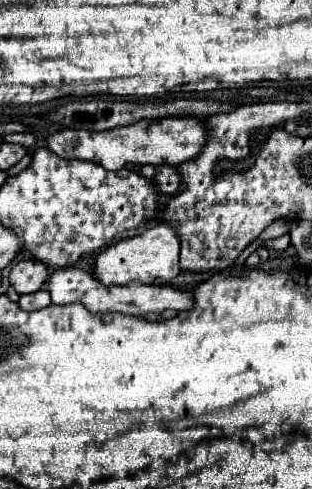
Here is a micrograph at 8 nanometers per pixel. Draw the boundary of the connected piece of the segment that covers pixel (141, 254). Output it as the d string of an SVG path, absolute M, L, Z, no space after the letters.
M154 224L142 230L138 236L120 240L110 244L96 260L94 276L102 284L114 284L114 286L124 286L130 282L142 282L142 284L152 284L156 280L170 282L180 274L178 266L178 252L180 252L180 240L176 240L176 234L168 224Z

